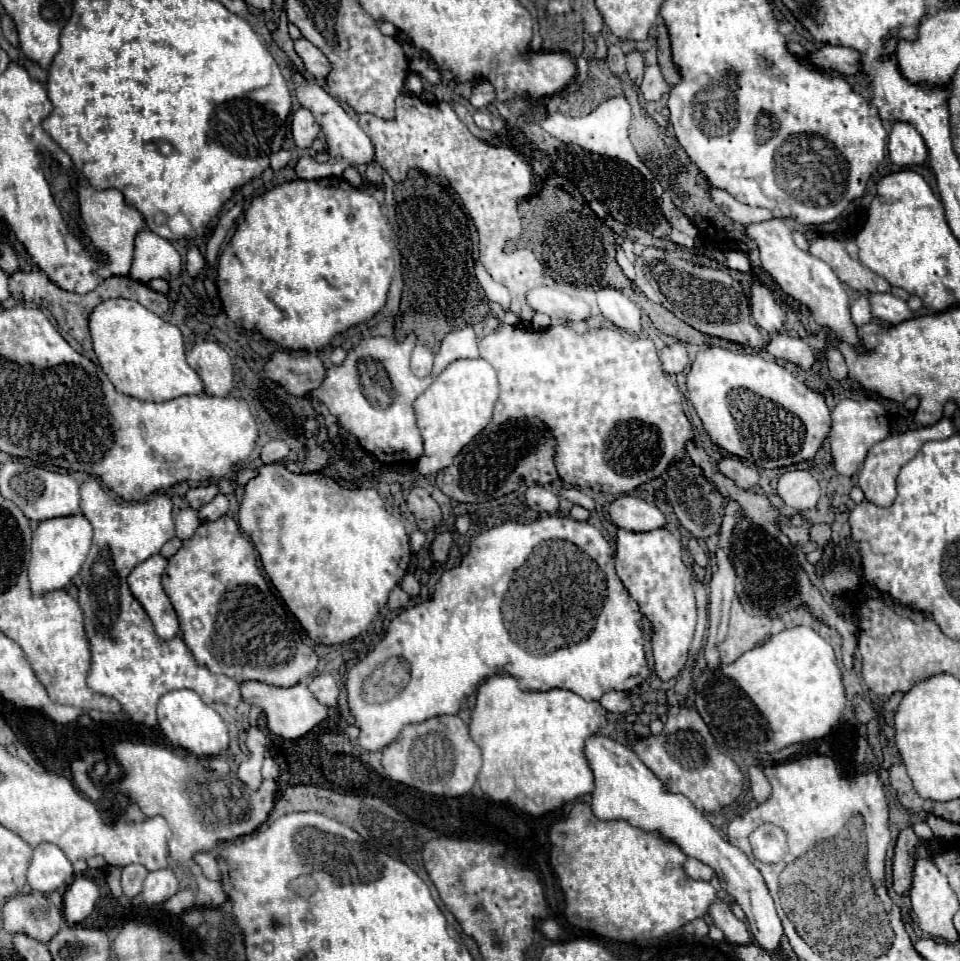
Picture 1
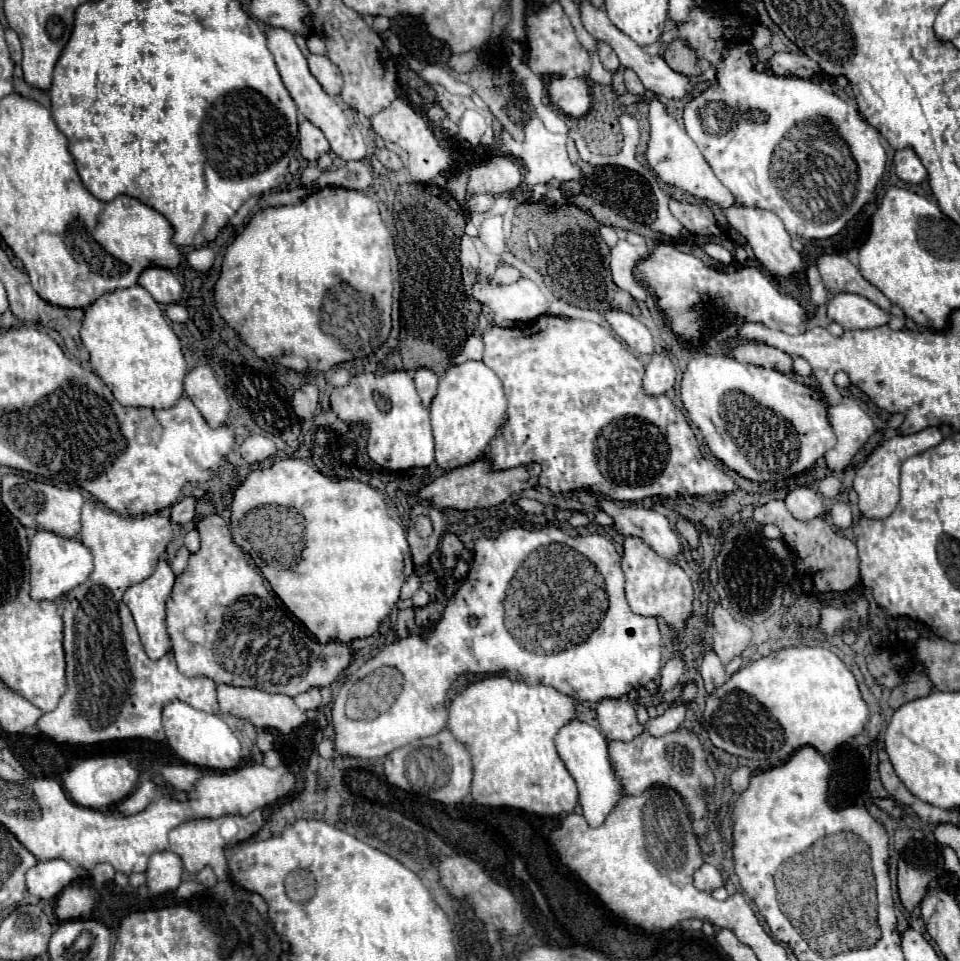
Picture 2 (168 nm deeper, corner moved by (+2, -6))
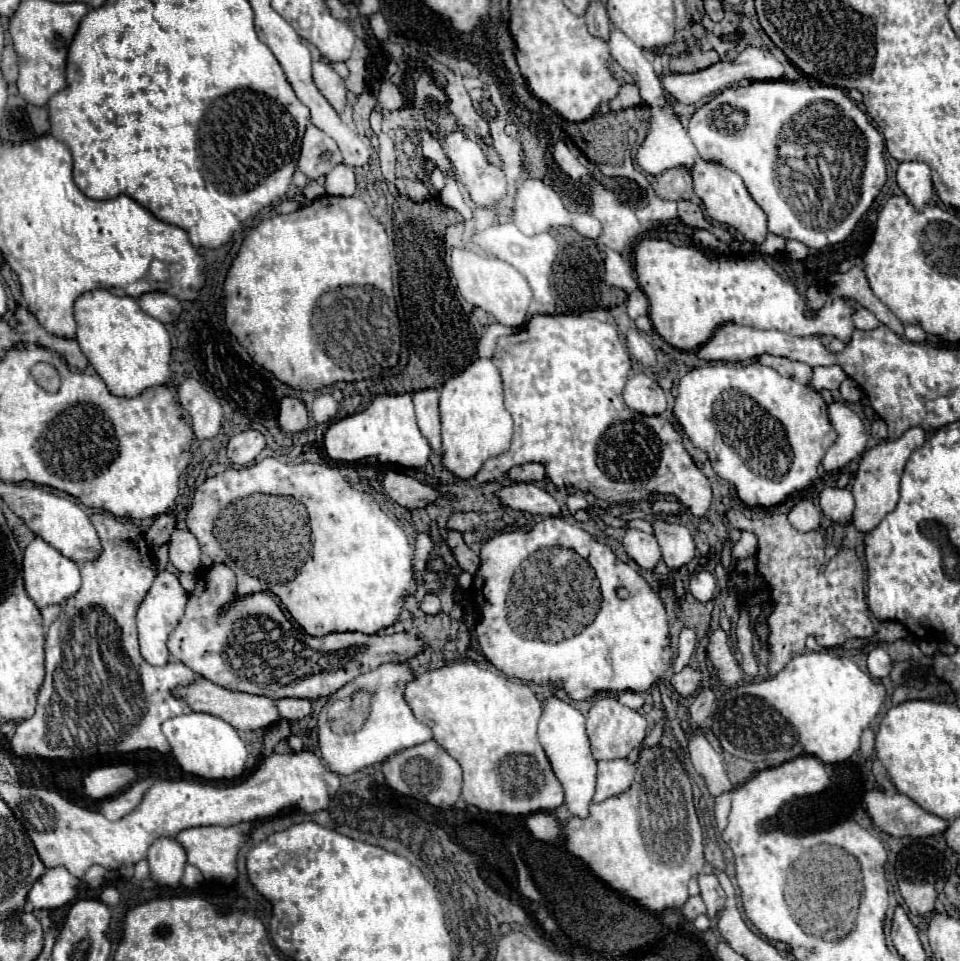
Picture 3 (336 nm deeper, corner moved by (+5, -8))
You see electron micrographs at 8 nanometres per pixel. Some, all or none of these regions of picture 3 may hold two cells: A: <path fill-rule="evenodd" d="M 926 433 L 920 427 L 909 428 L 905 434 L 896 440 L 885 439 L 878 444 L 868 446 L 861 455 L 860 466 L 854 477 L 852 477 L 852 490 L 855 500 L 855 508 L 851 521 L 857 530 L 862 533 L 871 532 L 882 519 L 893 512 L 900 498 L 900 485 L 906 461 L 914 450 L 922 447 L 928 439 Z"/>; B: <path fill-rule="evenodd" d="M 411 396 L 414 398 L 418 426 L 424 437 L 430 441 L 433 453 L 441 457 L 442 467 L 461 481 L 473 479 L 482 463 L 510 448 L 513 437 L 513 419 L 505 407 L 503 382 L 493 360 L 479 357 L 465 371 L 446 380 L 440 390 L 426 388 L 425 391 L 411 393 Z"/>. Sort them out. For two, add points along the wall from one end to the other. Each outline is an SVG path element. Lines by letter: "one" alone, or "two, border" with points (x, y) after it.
A: one
B: two, border (440, 390), (438, 399), (440, 422), (439, 455)

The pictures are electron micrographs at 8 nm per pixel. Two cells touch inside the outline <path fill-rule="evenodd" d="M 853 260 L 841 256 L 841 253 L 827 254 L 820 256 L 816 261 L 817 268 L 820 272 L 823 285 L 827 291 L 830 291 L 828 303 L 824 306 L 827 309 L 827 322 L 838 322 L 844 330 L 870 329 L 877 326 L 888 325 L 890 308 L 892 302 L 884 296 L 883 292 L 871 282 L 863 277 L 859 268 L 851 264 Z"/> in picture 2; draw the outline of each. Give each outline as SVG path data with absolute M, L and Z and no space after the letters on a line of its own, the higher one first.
M838 252L820 256L815 261L826 290L830 291L831 295L840 292L863 295L881 310L890 313L892 302L884 296L881 290L868 282L859 272L859 268L853 266L851 262L853 262L851 258L847 260Z
M840 292L829 296L827 322L838 322L844 330L870 329L888 325L890 313L881 310L879 306L864 298L863 295Z

